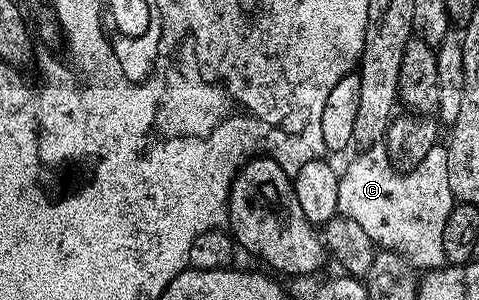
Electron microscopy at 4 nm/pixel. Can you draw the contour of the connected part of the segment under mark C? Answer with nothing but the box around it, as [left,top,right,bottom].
[337,143,454,268]

